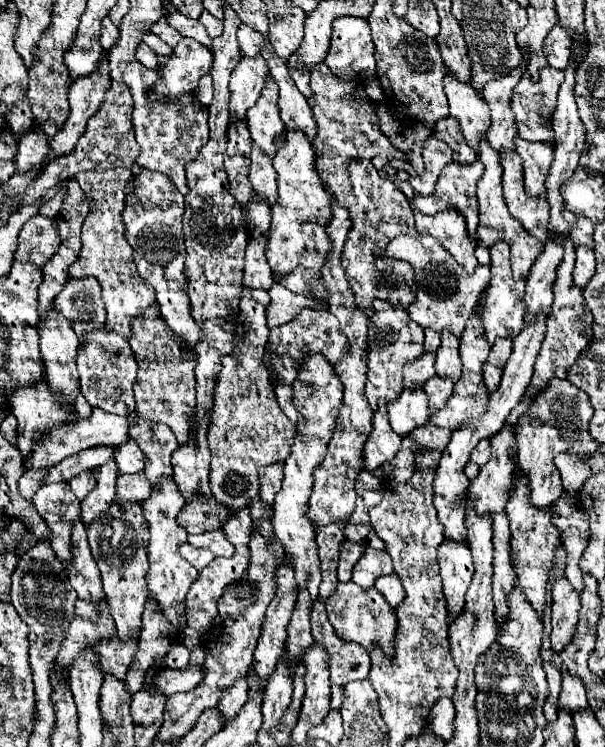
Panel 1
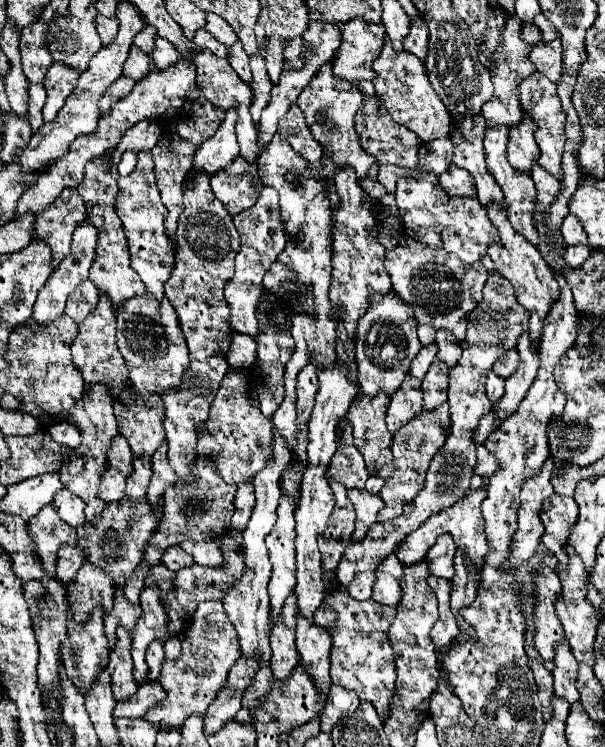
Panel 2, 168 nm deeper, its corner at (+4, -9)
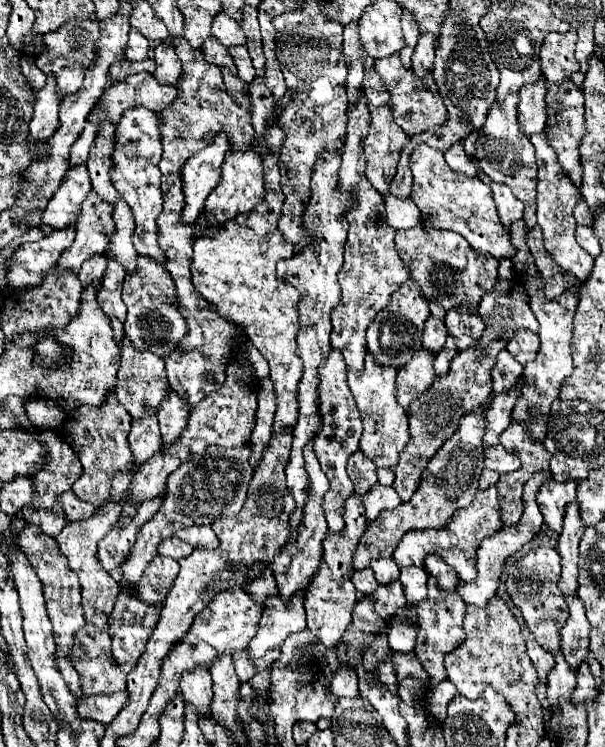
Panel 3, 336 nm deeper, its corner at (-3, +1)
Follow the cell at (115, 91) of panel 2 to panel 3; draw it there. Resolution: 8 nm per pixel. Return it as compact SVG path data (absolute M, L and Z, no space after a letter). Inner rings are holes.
M146 58L144 62L118 62L116 66L110 66L110 78L114 78L116 82L126 80L126 76L136 74L136 72L152 72L154 70L154 60Z

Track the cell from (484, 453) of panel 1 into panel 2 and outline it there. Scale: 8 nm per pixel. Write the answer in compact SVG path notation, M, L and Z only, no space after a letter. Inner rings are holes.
M479 444L477 446L477 468L475 468L475 474L483 476L483 478L491 478L497 470L499 470L499 460L495 460L495 456L491 456L491 452L487 452L487 448L483 444Z

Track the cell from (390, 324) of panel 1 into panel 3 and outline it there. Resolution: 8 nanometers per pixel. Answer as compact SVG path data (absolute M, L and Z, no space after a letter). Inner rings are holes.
M406 280L400 290L392 294L390 304L376 314L374 322L366 330L368 350L372 358L382 366L402 368L406 362L410 362L414 352L422 348L422 330L428 316L428 302L426 298L422 298L422 292L418 292L418 284L414 280Z

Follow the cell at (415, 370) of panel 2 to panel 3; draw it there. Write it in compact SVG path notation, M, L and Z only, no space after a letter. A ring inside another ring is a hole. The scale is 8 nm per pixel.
M430 316L426 320L426 328L424 328L424 348L430 350L432 354L436 354L444 346L446 336L448 336L448 332L446 332L444 322Z

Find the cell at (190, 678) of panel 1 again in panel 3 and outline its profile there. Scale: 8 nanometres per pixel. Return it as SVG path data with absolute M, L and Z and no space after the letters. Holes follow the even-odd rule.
M126 690L118 694L102 694L98 698L86 698L86 702L78 702L78 714L82 714L82 718L94 718L110 724L128 702L130 696Z

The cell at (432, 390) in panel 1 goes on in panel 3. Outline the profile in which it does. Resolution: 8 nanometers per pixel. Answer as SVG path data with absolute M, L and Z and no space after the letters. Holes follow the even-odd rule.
M448 336L444 348L442 348L442 350L436 354L436 358L434 358L434 370L436 370L436 376L438 376L438 378L444 376L444 374L448 374L450 362L452 362L454 356L456 356L456 344L454 344L454 338Z

